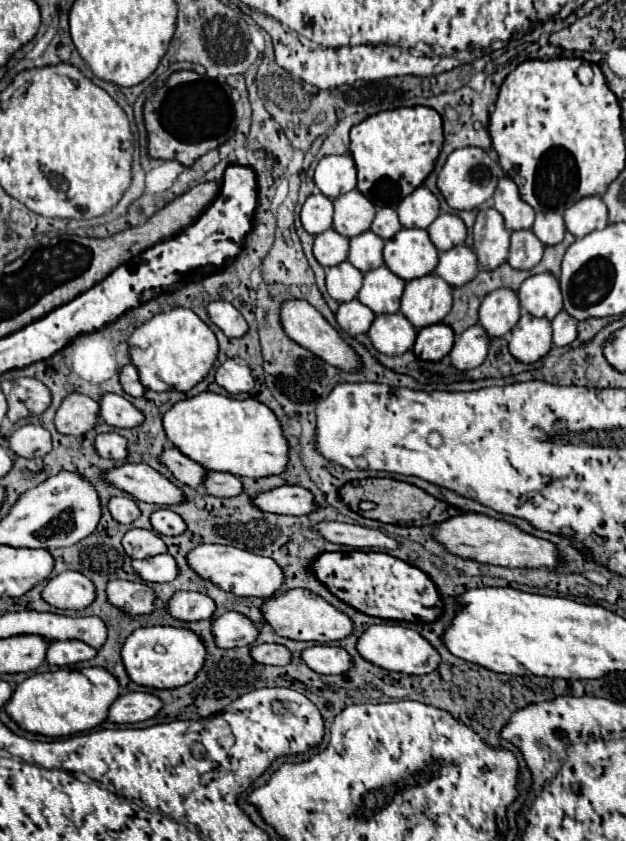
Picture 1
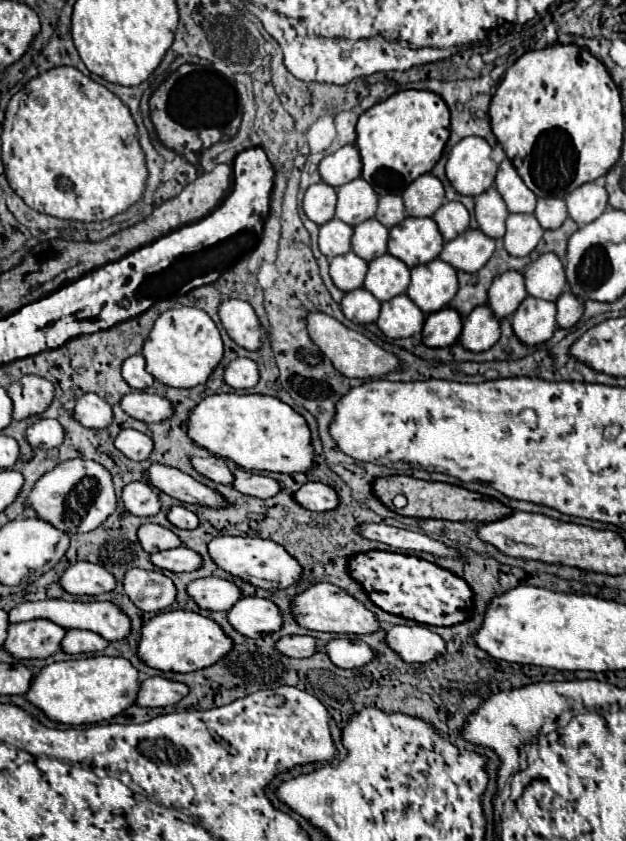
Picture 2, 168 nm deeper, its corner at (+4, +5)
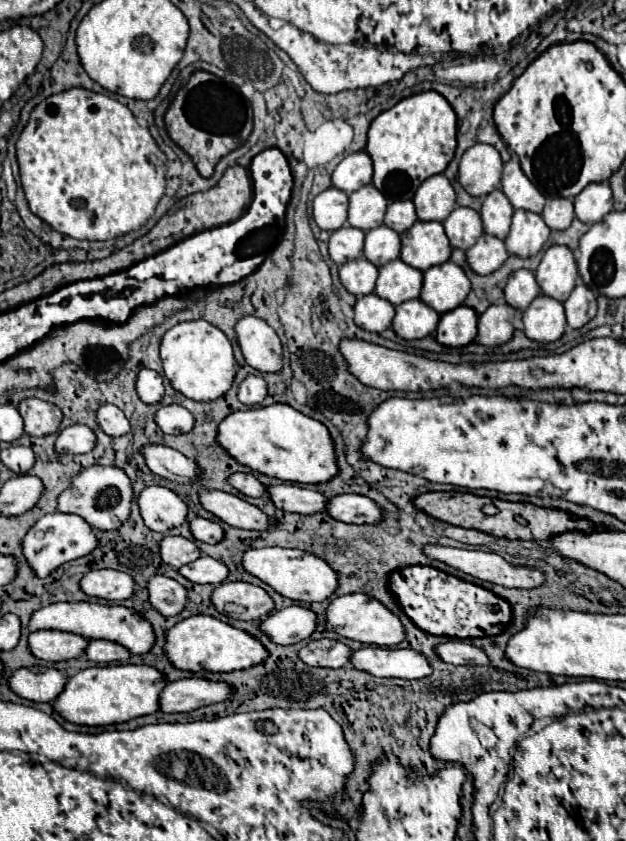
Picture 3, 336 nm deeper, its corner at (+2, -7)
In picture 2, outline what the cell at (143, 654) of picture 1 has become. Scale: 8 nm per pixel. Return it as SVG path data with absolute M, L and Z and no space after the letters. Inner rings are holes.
M169 610L169 612L161 612L159 616L143 624L137 654L151 668L173 670L173 672L193 672L199 668L213 666L231 650L233 650L233 640L225 634L225 630L215 620L201 616L199 612Z

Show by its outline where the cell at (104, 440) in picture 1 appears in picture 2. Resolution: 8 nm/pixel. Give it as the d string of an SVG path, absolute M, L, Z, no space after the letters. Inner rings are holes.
M133 428L121 432L117 436L115 444L131 460L147 460L149 454L153 452L153 440L151 440L151 436L139 432L139 430L133 430Z

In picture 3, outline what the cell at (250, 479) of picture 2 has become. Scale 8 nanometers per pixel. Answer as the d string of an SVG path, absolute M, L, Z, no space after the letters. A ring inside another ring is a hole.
M269 486L267 496L275 504L275 508L285 510L285 512L297 512L297 514L315 514L323 512L327 498L319 492L301 488L301 486Z

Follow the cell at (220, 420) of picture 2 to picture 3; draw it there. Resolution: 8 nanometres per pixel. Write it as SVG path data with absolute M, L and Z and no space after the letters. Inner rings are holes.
M287 404L231 412L217 428L217 444L241 466L285 482L319 484L337 474L333 442L327 428Z

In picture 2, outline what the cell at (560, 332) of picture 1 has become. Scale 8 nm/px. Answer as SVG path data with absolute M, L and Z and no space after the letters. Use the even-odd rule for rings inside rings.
M565 292L557 298L557 324L561 328L571 328L577 324L577 320L581 318L583 314L583 300L577 298L575 294L571 292Z

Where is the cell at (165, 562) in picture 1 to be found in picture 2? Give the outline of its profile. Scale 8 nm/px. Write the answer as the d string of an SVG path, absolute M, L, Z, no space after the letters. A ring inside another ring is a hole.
M187 546L165 550L165 552L155 552L151 556L151 562L159 566L161 570L171 570L171 572L193 572L203 566L201 554Z

